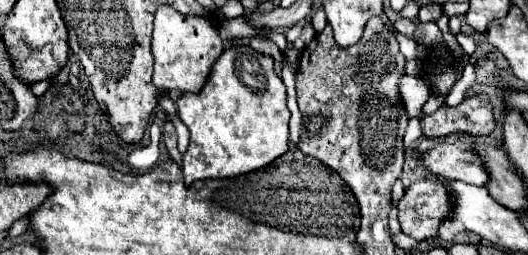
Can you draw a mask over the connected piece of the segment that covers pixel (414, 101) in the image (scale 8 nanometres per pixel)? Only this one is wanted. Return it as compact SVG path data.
M403 76L399 82L399 92L401 92L409 118L419 116L421 106L427 102L427 98L431 94L427 82L421 76Z

